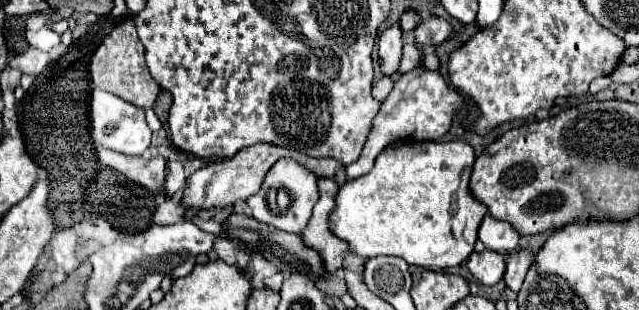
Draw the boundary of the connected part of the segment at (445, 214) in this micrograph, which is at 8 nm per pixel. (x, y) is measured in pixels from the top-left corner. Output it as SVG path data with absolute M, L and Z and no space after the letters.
M415 142L383 150L371 172L355 180L347 180L337 194L335 210L331 212L329 226L337 238L351 246L351 252L369 260L373 256L397 256L409 266L429 270L445 270L459 266L473 250L477 228L487 212L469 190L469 176L473 168L473 148L467 142Z

